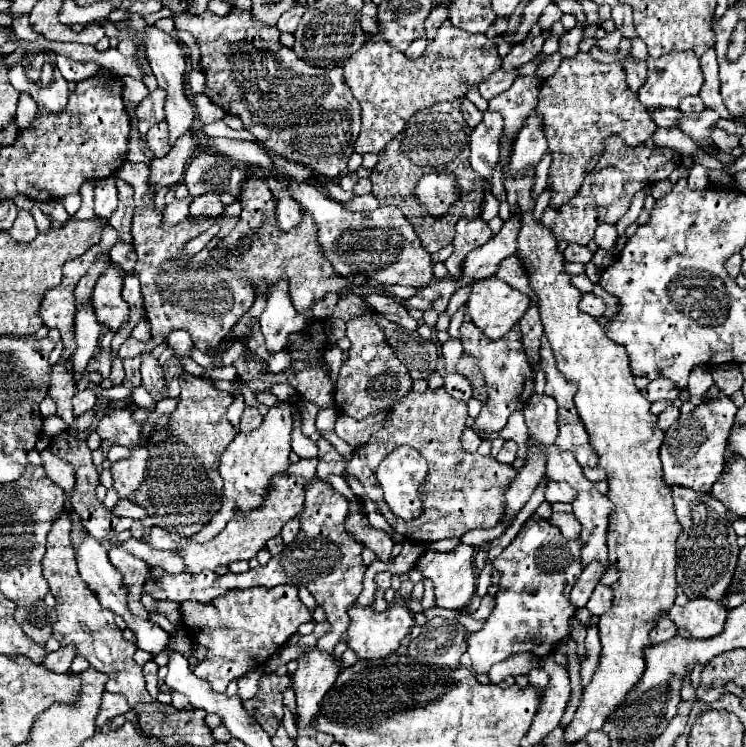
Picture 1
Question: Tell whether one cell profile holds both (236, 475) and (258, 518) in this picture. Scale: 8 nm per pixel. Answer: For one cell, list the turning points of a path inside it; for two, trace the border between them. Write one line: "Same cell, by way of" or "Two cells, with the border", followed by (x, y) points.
Two cells, with the border (221, 532), (234, 517), (234, 512), (240, 511), (245, 514), (259, 508), (263, 504), (263, 497), (269, 491), (272, 476), (280, 474)

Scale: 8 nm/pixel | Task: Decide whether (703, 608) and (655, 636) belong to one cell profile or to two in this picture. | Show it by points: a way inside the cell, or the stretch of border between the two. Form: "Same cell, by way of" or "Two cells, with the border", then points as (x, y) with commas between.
Two cells, with the border (665, 614), (666, 616), (669, 616), (669, 619), (671, 619), (671, 621), (673, 621), (673, 623), (675, 623), (675, 625), (678, 628)

